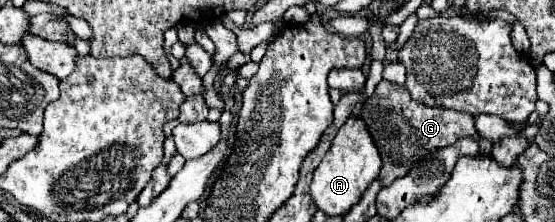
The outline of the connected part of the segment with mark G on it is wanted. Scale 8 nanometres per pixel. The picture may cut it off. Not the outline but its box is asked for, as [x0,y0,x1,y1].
[360,81,480,185]

